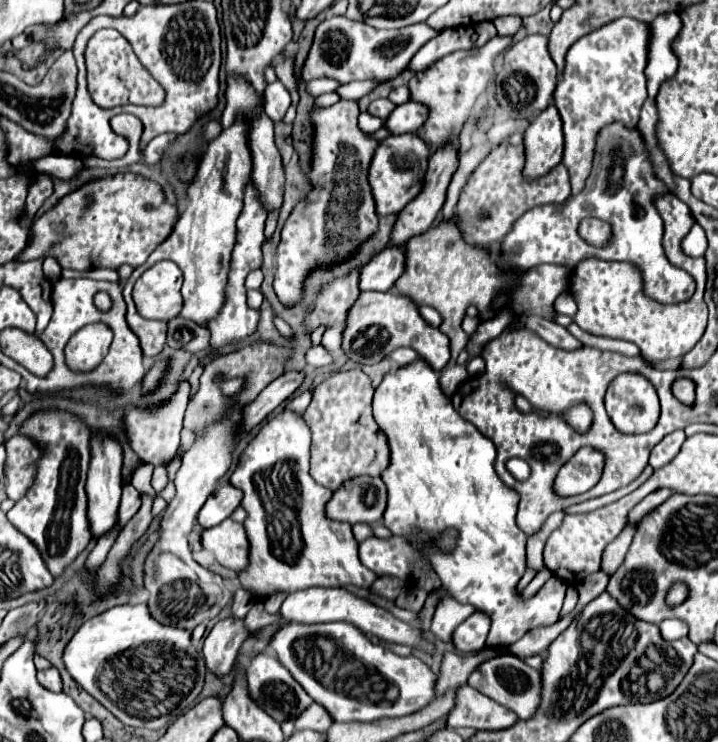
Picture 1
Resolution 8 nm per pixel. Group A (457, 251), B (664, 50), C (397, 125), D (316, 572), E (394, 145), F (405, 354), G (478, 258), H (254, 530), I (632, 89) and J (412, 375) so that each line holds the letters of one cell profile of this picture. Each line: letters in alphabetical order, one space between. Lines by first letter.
A G
B
C
D H
E
F
I
J

